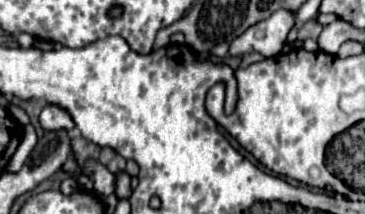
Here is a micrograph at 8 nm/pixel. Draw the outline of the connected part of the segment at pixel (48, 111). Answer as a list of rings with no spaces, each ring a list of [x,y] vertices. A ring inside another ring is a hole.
[[[46,105],[40,113],[40,125],[44,129],[56,131],[56,129],[72,129],[74,121],[70,119],[68,111],[62,111],[62,107],[58,105]]]

